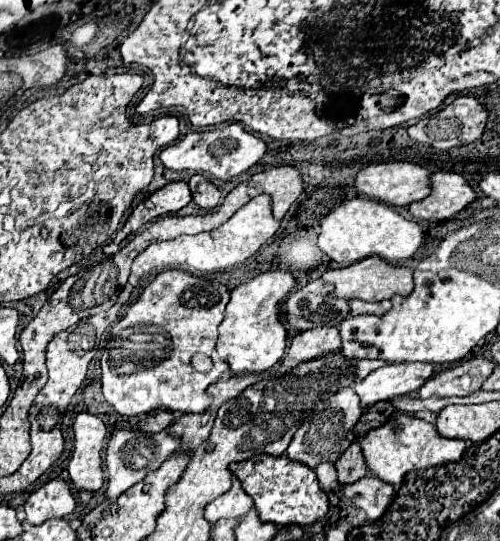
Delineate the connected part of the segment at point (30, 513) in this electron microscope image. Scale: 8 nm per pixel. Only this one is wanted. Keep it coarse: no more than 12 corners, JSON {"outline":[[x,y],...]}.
{"outline":[[62,479],[38,487],[24,503],[24,521],[40,525],[76,507]]}

